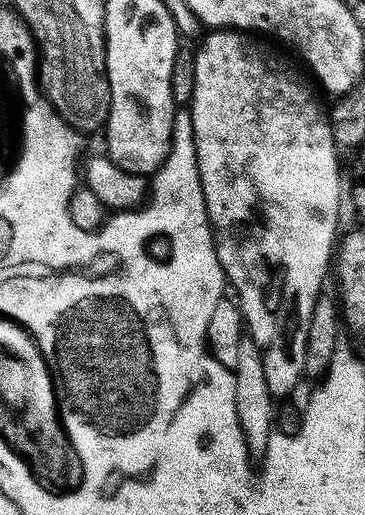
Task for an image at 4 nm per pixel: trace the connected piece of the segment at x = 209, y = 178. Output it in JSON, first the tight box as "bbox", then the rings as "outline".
{"bbox":[188,29,343,399],"outline":[[[219,29],[207,32],[202,46],[194,53],[194,97],[190,100],[188,112],[194,128],[194,147],[200,183],[202,184],[202,199],[206,202],[206,215],[210,218],[210,227],[214,234],[214,250],[222,264],[226,280],[238,292],[236,304],[241,309],[245,332],[256,343],[260,351],[260,359],[264,363],[264,379],[268,381],[268,391],[271,397],[281,399],[286,397],[298,385],[298,380],[304,377],[304,347],[308,339],[308,319],[312,315],[312,307],[320,299],[318,293],[322,289],[322,280],[332,265],[332,254],[336,249],[338,229],[338,196],[343,196],[342,177],[338,174],[338,159],[334,144],[334,132],[330,130],[330,118],[327,110],[322,110],[320,102],[314,98],[314,93],[306,85],[301,85],[294,77],[265,65],[252,50],[246,46],[241,32],[229,29]]]}

